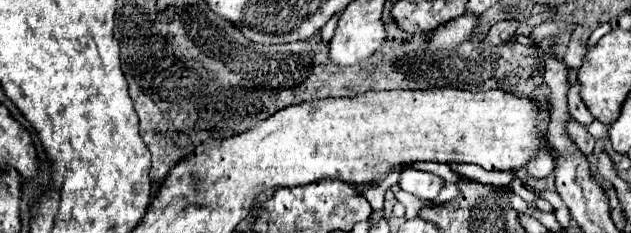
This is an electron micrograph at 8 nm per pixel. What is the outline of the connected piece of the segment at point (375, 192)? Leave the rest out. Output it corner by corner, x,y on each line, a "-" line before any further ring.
398,169
390,172
386,178
376,182
367,190
361,192
361,194
370,202
372,208
376,212
381,211
384,208
385,192
392,186
392,184
398,183
402,171
402,169

